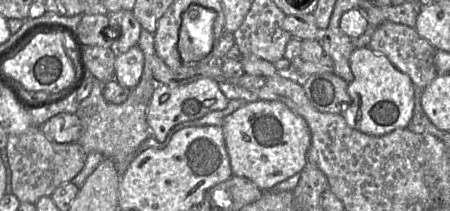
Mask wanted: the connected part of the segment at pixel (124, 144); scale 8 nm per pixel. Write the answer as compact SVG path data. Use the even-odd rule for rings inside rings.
M142 28L138 46L144 54L144 69L140 82L131 90L126 101L118 105L107 102L102 94L105 83L94 78L94 86L89 96L79 103L75 113L81 122L81 134L78 143L87 155L91 152L97 152L105 158L113 160L119 181L137 155L137 148L150 136L150 129L146 122L146 110L157 85L151 70L152 59L156 56L154 34Z

